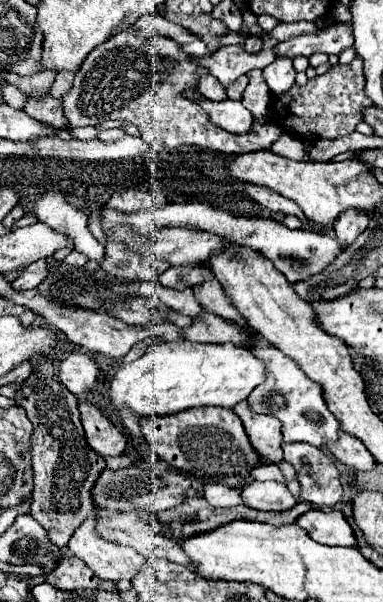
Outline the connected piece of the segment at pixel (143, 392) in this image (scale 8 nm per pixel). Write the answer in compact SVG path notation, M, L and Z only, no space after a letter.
M162 341L150 345L142 357L120 365L112 387L112 407L130 407L136 417L172 415L190 407L228 407L248 399L250 391L264 381L264 365L252 353L234 343Z

